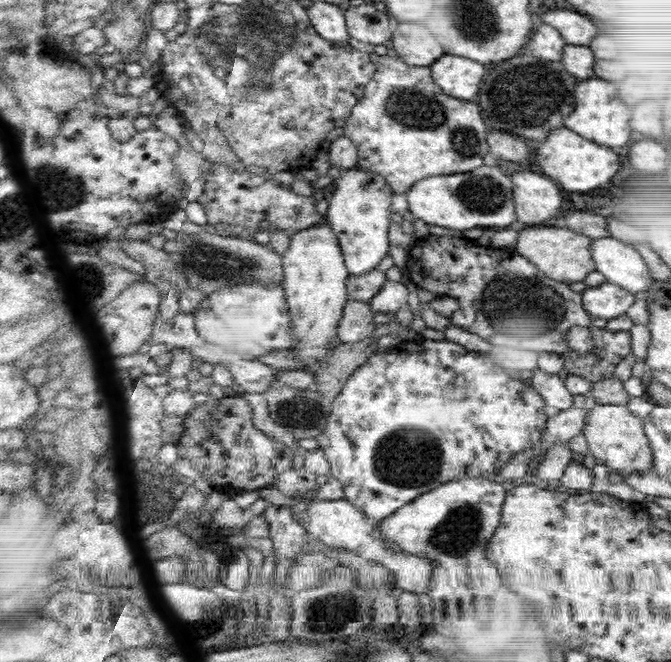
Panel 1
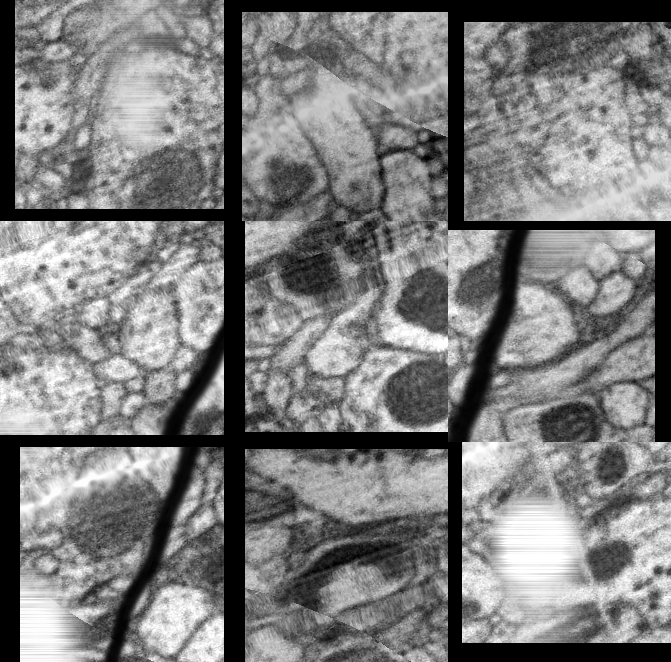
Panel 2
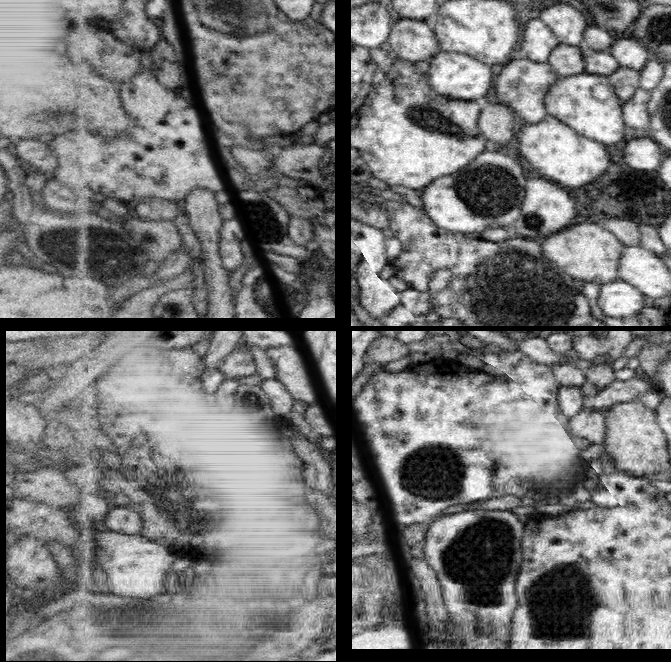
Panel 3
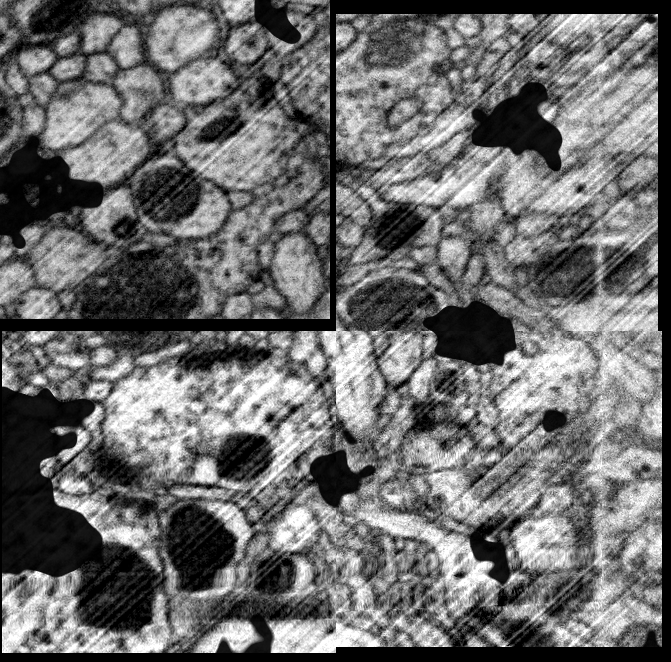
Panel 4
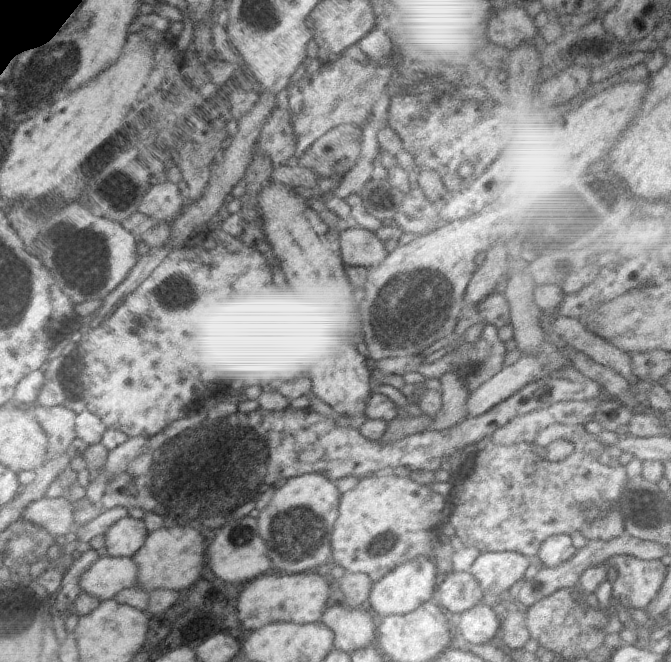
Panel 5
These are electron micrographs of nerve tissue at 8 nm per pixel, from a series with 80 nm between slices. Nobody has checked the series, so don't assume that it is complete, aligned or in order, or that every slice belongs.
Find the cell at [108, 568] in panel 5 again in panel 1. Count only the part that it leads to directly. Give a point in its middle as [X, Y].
[619, 261]

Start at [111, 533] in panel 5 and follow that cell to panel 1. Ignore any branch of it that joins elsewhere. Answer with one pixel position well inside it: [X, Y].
[607, 302]

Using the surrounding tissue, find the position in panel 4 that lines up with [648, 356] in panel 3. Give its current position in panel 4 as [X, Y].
[20, 372]

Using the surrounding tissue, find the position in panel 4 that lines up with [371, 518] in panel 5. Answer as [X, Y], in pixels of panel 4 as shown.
[230, 156]

